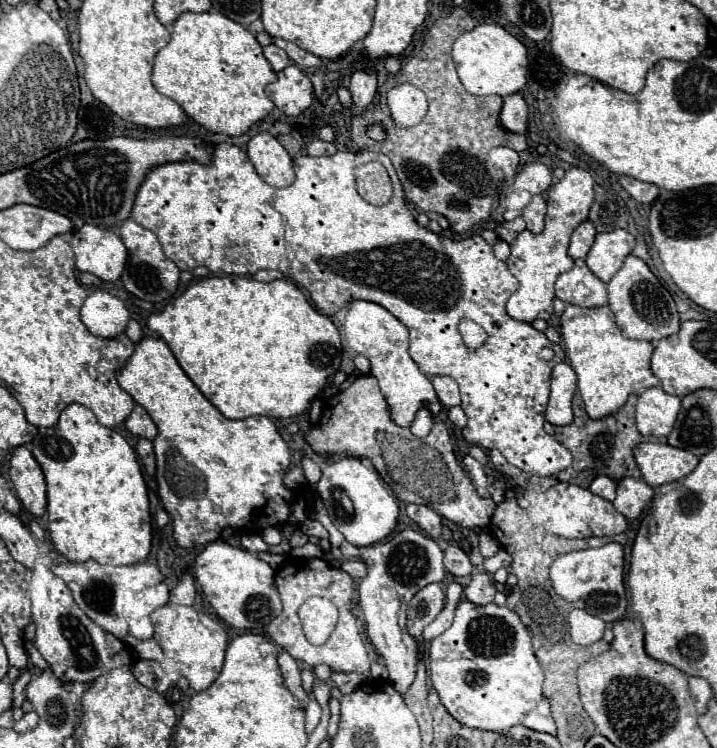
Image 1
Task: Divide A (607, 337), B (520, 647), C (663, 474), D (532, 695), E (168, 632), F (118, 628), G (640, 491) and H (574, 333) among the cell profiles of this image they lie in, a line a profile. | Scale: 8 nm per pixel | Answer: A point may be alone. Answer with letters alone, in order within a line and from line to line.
A H
B D
C
E
F
G

